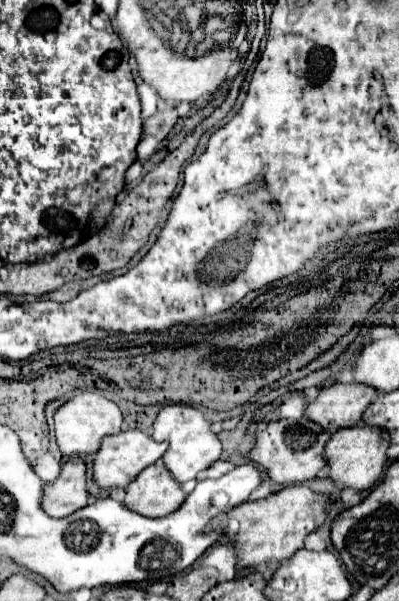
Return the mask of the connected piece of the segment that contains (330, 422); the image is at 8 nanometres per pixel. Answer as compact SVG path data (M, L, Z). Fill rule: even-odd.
M335 382L321 388L317 400L307 406L305 414L319 426L335 432L339 428L363 424L363 412L377 396L379 392L371 386Z

